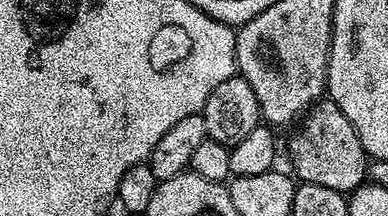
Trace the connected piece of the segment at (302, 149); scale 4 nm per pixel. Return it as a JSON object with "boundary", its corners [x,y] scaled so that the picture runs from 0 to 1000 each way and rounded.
{"boundary":[[[856,468],[817,472],[776,542],[753,611],[753,644],[742,657],[742,713],[753,727],[750,801],[776,847],[825,852],[889,907],[941,856],[954,736],[933,685],[933,648],[923,648],[923,611],[912,611],[912,574],[881,537]]]}

